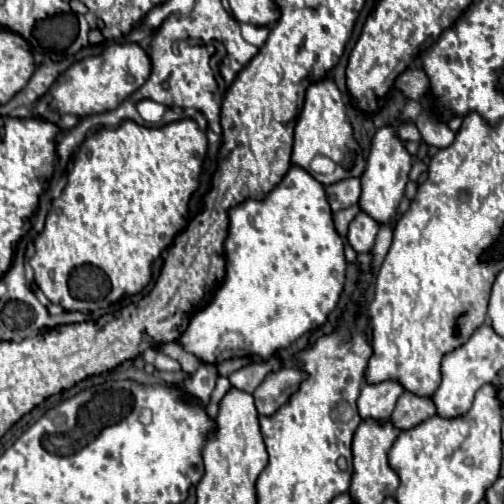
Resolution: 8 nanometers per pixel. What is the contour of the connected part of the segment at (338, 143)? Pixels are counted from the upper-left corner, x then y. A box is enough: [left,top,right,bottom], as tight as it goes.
[291,77,366,185]

